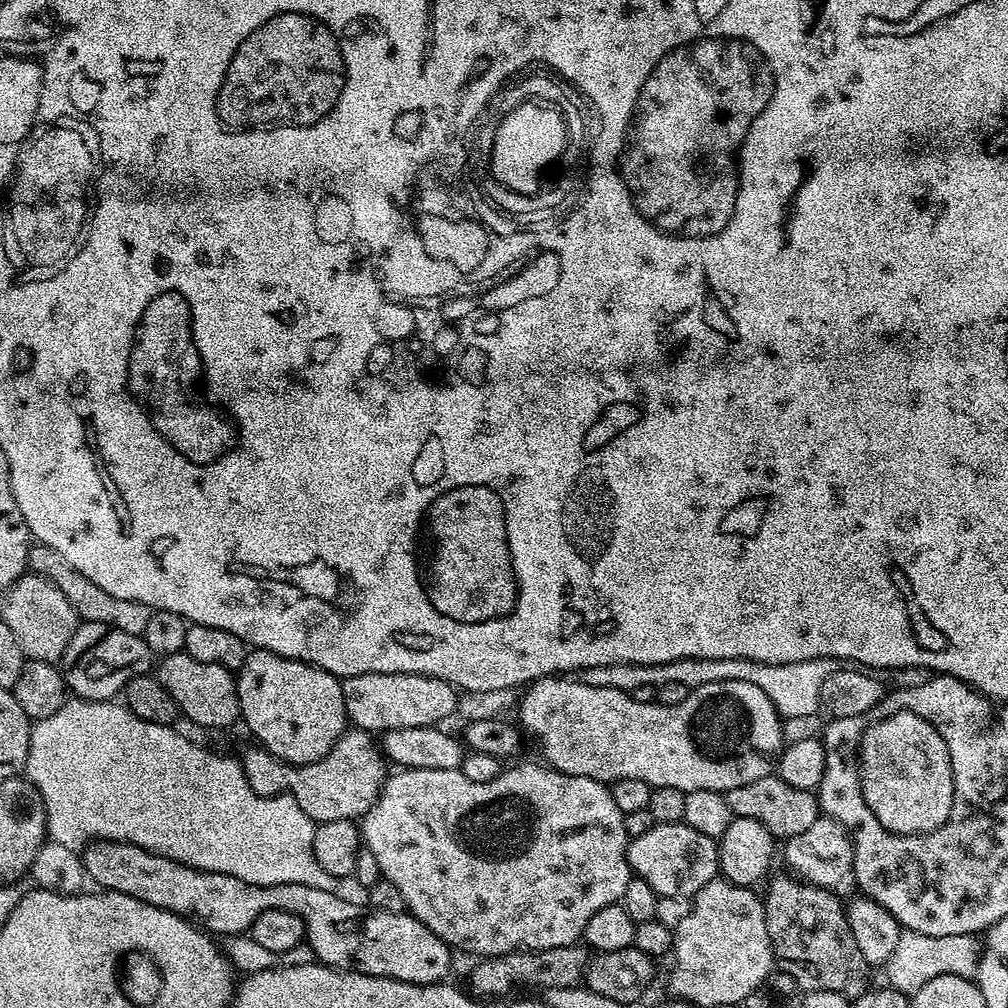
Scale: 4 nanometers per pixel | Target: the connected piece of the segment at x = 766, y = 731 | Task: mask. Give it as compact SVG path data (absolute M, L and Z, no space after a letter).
M544 676L541 680L532 681L531 684L523 689L523 692L518 700L518 709L520 708L520 720L518 719L518 724L531 739L532 736L536 739L536 744L540 747L541 754L544 755L541 756L543 763L547 764L550 768L556 768L566 774L585 776L586 778L594 778L595 780L605 782L621 780L622 778L638 778L642 782L646 782L653 789L670 786L685 793L693 792L694 790L714 790L715 792L726 794L738 786L746 786L750 782L758 782L758 778L766 778L773 775L774 758L779 757L786 744L780 713L776 711L776 707L770 702L770 698L766 698L765 691L758 690L758 686L754 682L734 682L733 680L706 682L702 686L689 690L686 698L682 698L680 704L634 702L631 694L622 690L590 686L580 678L557 678L554 676Z

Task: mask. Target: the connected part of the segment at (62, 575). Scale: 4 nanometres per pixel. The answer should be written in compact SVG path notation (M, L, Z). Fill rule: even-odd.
M36 542L29 547L27 571L33 576L46 578L51 584L58 586L58 590L62 590L66 602L70 602L70 606L76 611L81 621L102 622L107 628L117 628L126 630L126 634L143 636L153 609L148 608L142 602L134 602L130 598L114 598L114 594L106 594L102 586L94 586L90 578L78 574L78 570L74 570L74 566L66 562L66 558L50 550L50 546Z

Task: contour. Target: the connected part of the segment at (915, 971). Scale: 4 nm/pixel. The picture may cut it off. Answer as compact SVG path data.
M904 930L899 936L897 949L884 965L889 978L889 985L909 996L916 993L930 981L944 973L956 977L973 979L980 966L981 943L972 935L940 935L918 934L916 931Z

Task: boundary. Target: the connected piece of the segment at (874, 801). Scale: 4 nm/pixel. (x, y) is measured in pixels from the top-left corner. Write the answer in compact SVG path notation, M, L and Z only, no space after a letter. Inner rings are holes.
M912 711L873 721L860 740L858 767L863 798L888 832L932 832L952 813L954 780L949 747L932 723Z

